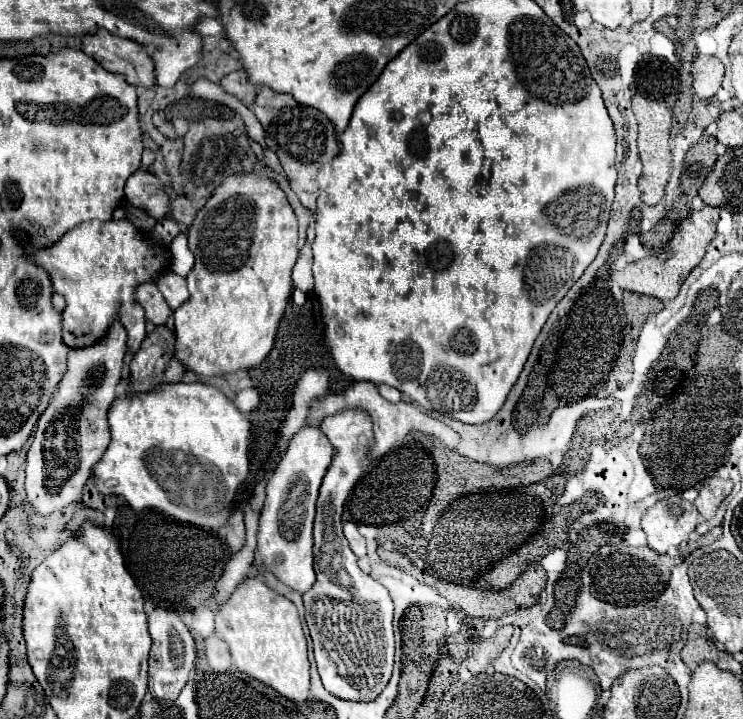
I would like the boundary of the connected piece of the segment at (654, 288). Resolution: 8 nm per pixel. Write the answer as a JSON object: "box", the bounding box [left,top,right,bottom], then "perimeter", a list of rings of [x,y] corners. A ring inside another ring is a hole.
{"box":[614,205,720,299],"perimeter":[[[705,205],[701,210],[693,210],[686,219],[682,219],[682,223],[678,225],[678,229],[672,235],[672,239],[664,245],[664,249],[658,257],[644,257],[640,261],[634,261],[634,263],[626,265],[620,275],[614,271],[614,281],[618,283],[618,287],[626,289],[626,291],[640,293],[640,295],[650,295],[650,297],[656,297],[656,299],[676,297],[682,281],[686,279],[686,275],[704,257],[706,245],[712,241],[712,237],[716,233],[719,214],[720,210],[718,208],[708,205]]]}

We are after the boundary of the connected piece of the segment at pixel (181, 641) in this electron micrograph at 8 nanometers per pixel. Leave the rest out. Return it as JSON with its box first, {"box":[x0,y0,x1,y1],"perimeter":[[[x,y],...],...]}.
{"box":[148,607,196,703],"perimeter":[[[156,607],[148,615],[148,631],[152,635],[152,649],[150,649],[148,659],[148,689],[158,701],[162,703],[172,701],[178,697],[178,693],[188,681],[190,671],[194,669],[194,659],[196,659],[194,639],[188,627],[184,625],[180,613],[172,609],[162,609],[162,607]]]}

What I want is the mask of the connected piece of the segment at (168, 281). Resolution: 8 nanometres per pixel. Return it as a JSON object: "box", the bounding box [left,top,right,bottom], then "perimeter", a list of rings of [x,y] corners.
{"box":[156,269,188,309],"perimeter":[[[164,269],[158,277],[156,277],[156,285],[160,289],[160,293],[164,295],[166,303],[176,309],[180,303],[184,303],[188,299],[188,289],[186,289],[186,279],[176,275],[172,269]]]}

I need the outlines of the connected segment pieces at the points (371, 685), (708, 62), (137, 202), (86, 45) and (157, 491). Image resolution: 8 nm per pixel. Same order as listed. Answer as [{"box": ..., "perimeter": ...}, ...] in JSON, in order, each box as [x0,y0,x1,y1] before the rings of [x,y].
[{"box":[302,409,394,701],"perimeter":[[[344,409],[332,417],[326,417],[320,425],[324,435],[334,447],[330,469],[324,475],[320,495],[316,501],[316,517],[314,517],[314,571],[316,571],[316,583],[302,595],[306,611],[310,611],[310,603],[318,599],[318,595],[330,595],[330,599],[342,599],[342,603],[354,603],[358,611],[370,611],[378,623],[382,623],[382,671],[378,671],[378,679],[354,679],[354,683],[346,683],[342,687],[342,699],[350,701],[370,701],[386,687],[390,675],[392,675],[392,663],[394,663],[394,631],[392,631],[392,599],[386,591],[386,587],[378,587],[378,581],[366,575],[358,563],[356,555],[350,551],[346,537],[342,535],[342,509],[344,501],[348,499],[350,491],[358,483],[358,479],[364,475],[364,471],[370,465],[370,449],[374,447],[374,431],[372,431],[372,419],[366,411],[358,409]]]},{"box":[692,55,724,99],"perimeter":[[[698,55],[692,61],[692,77],[694,77],[694,91],[698,95],[698,99],[706,99],[712,97],[722,83],[722,73],[724,73],[724,65],[720,63],[720,59],[716,57],[706,57],[706,55]]]},{"box":[124,169,168,219],"perimeter":[[[138,169],[124,187],[126,201],[142,211],[146,211],[154,219],[162,219],[168,213],[168,193],[156,175],[146,169]]]},{"box":[80,29,154,87],"perimeter":[[[106,29],[80,35],[82,51],[96,59],[104,69],[122,73],[134,87],[150,87],[154,83],[154,63],[146,55],[144,47],[132,39],[112,35]]]},{"box":[92,383,250,529],"perimeter":[[[162,383],[148,393],[124,393],[108,409],[110,445],[92,469],[94,485],[104,495],[124,497],[134,511],[160,509],[162,513],[194,523],[206,529],[218,529],[226,523],[234,507],[234,495],[248,475],[250,421],[234,403],[208,383]]]}]

